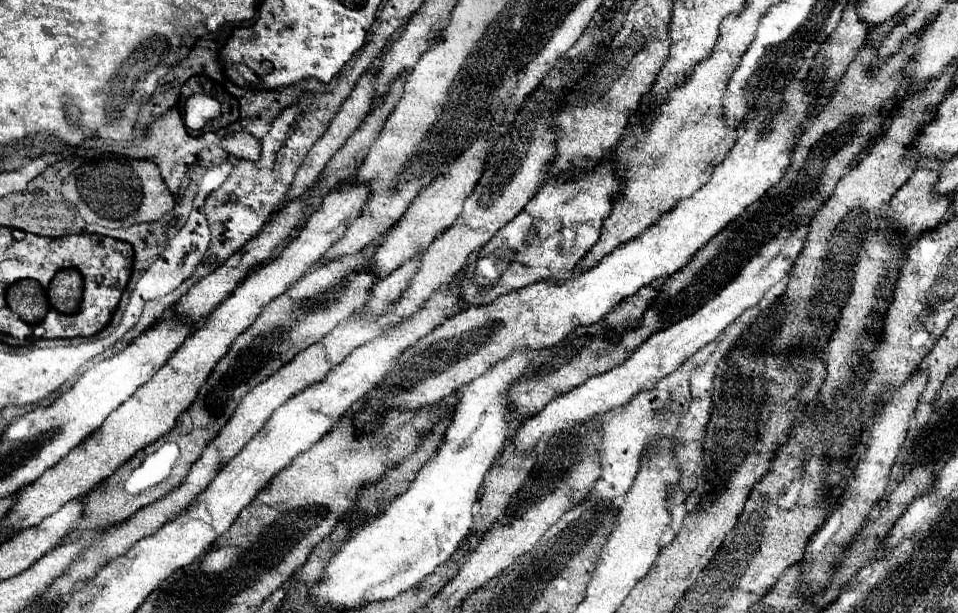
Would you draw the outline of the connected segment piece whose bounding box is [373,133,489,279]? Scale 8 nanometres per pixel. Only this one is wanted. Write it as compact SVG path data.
M485 133L469 147L465 149L459 159L449 167L447 173L439 175L433 183L429 183L417 199L409 205L405 215L399 219L399 223L385 235L381 247L375 251L375 273L379 279L387 277L391 271L395 271L405 259L415 255L417 251L423 251L431 245L433 239L437 239L459 215L465 199L473 193L473 187L477 179L485 173L485 165L481 163L481 157L485 159L485 151L489 151L489 139L485 139Z

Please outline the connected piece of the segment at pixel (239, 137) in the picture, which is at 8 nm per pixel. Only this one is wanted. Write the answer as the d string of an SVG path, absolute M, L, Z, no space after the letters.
M235 131L231 135L225 135L221 141L223 149L239 159L249 159L249 161L257 161L259 159L259 139L255 139L253 135L245 133L245 131Z

